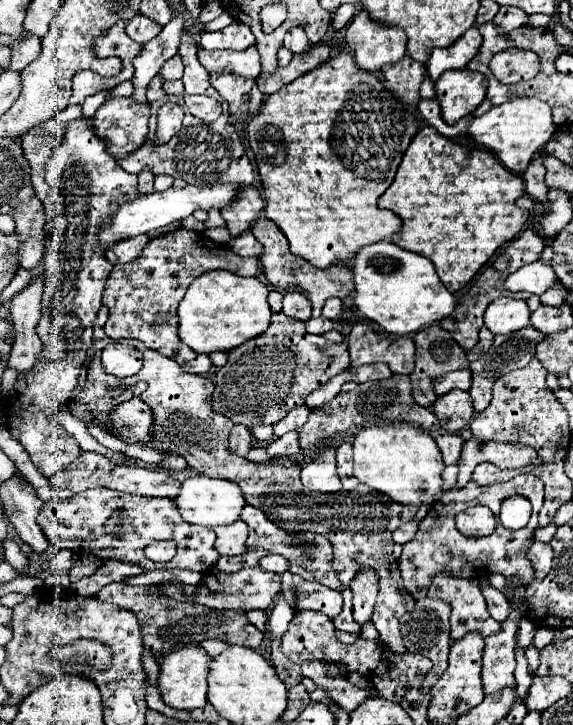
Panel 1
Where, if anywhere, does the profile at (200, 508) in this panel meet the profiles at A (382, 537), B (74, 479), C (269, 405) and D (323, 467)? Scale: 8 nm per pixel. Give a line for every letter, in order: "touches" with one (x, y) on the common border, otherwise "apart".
A: touches (224, 479)
B: touches (178, 490)
C: apart
D: apart

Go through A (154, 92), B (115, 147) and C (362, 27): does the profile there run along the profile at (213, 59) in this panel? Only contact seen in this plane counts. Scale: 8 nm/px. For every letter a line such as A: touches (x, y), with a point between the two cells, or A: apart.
A: apart
B: apart
C: apart

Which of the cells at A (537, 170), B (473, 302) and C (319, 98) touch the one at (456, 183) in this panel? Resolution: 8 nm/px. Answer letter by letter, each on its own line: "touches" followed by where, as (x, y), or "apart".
A: touches (524, 184)
B: touches (468, 284)
C: touches (391, 183)

